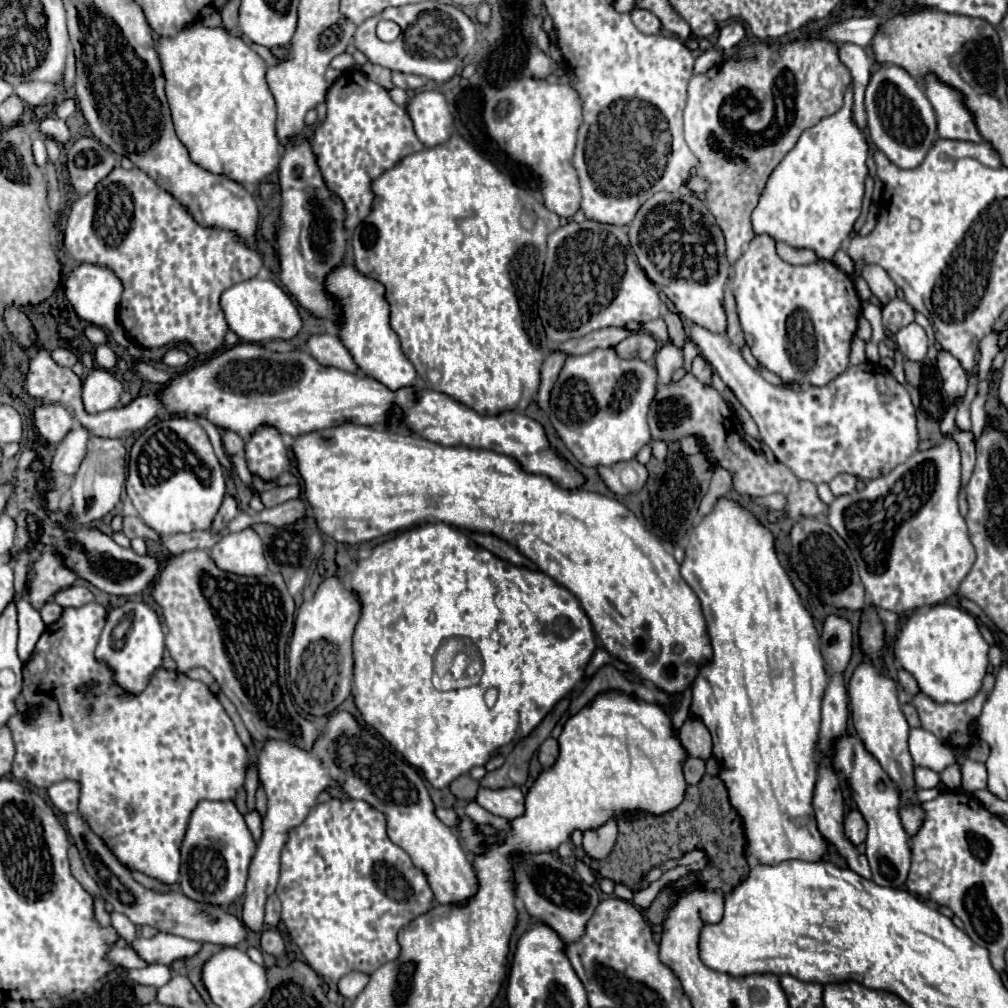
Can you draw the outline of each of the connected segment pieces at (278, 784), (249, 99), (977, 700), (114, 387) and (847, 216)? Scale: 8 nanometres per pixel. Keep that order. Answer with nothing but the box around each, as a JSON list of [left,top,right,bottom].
[[242,712,478,930],[156,22,280,184],[912,686,990,748],[82,368,124,412],[752,86,868,260]]

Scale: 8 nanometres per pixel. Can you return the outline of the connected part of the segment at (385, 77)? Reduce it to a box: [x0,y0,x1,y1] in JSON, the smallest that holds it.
[362,62,394,90]

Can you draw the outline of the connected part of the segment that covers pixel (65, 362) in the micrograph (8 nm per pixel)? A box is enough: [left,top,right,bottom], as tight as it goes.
[52,346,78,368]

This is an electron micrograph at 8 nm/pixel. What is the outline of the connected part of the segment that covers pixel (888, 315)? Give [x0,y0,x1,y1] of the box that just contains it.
[882,298,914,334]

